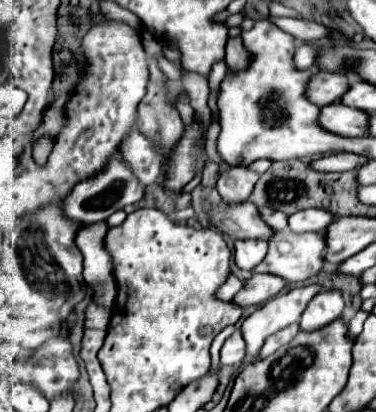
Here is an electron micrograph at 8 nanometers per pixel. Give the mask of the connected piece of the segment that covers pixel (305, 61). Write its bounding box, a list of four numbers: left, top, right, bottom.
[294,42,314,70]

